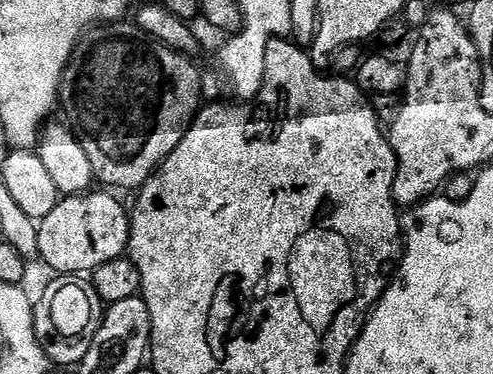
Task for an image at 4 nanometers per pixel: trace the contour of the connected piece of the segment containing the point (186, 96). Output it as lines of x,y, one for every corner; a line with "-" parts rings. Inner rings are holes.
128,23
93,25
83,33
64,68
58,102
62,113
64,109
63,120
78,143
82,143
86,159
90,159
93,178
112,191
136,191
147,183
170,151
182,143
202,105
202,81
197,62
156,41
135,24
124,24

